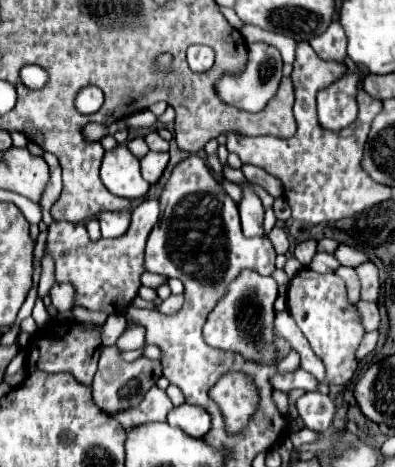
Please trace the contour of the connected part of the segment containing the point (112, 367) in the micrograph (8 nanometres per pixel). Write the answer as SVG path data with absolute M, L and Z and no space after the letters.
M116 345L112 347L106 347L100 355L100 361L98 361L98 371L94 375L94 383L92 383L92 397L94 397L94 403L106 411L106 413L116 413L116 411L122 411L122 409L130 409L130 407L136 407L142 399L144 399L144 393L156 385L156 381L162 377L162 365L156 363L156 361L150 361L146 357L140 357L136 359L134 363L128 363L120 357L120 349Z

